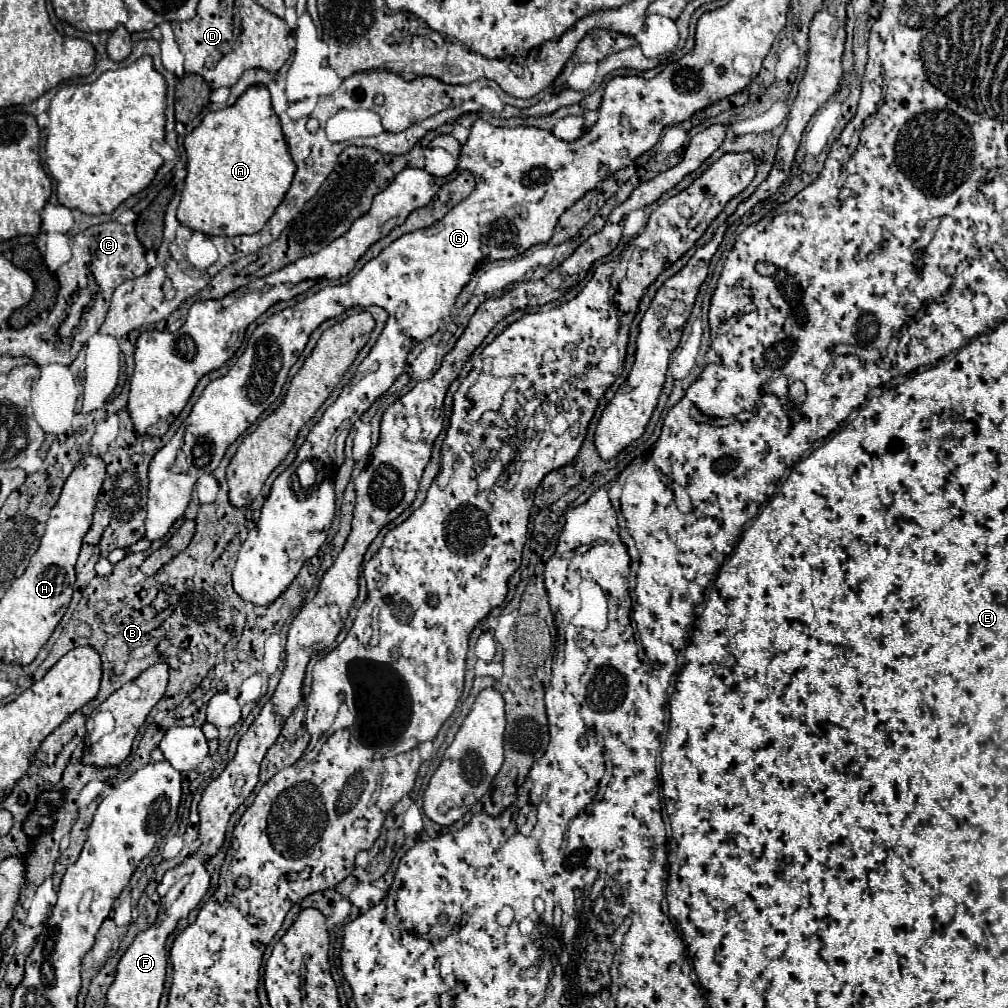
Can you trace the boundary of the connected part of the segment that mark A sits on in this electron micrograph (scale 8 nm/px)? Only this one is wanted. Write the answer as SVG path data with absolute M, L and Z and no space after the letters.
M262 85L250 87L236 101L236 105L208 113L204 121L184 139L184 147L188 155L188 175L176 217L184 227L200 231L208 237L236 237L258 233L282 203L296 171L280 129L280 121L270 105L270 93Z

